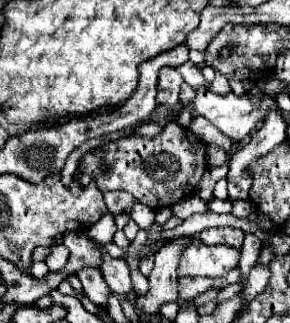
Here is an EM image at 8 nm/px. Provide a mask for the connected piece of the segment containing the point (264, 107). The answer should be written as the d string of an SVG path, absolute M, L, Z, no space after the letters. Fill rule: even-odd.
M198 87L198 89L196 89L196 97L194 97L192 101L188 101L188 103L184 103L184 105L180 105L178 109L174 109L174 111L168 113L168 121L178 121L180 113L182 113L184 109L190 109L192 119L204 117L204 119L208 119L216 129L220 129L224 135L228 135L230 139L242 141L242 139L256 127L258 119L264 121L264 111L268 111L268 107L274 107L274 101L272 101L268 95L264 95L262 105L260 105L260 109L258 109L258 107L254 107L254 103L250 101L248 93L246 93L244 97L236 97L234 93L216 95L216 93L208 91L208 87Z

